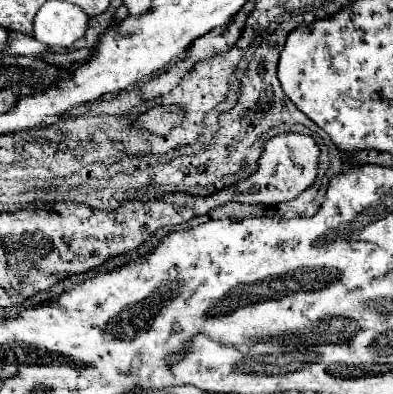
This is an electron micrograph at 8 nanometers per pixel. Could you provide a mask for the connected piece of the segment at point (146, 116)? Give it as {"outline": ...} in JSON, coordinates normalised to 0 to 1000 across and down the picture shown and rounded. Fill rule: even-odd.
{"outline":[[[402,266],[361,292],[351,292],[346,307],[336,307],[336,322],[346,327],[372,327],[382,338],[397,343],[427,343],[443,322],[463,317],[473,302],[473,282],[468,277],[422,277],[417,266]]]}

